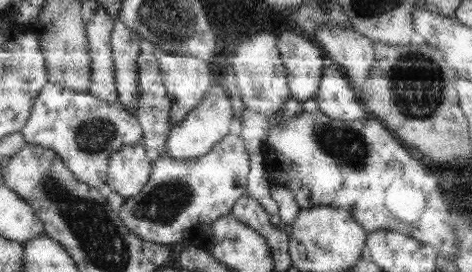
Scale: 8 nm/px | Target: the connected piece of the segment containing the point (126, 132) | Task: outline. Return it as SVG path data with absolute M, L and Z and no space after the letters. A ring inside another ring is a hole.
M48 81L37 95L29 119L19 134L27 144L54 151L75 179L107 196L112 191L107 183L109 155L121 149L135 149L142 137L142 127L137 116L125 110L119 99L111 104L87 91L73 91Z

